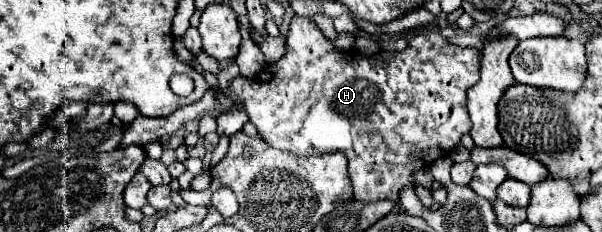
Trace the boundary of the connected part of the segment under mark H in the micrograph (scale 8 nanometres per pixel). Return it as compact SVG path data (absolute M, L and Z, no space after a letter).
M294 16L290 32L286 36L286 54L266 66L254 78L234 78L230 82L230 92L224 96L220 92L208 90L198 102L184 106L164 118L148 118L138 114L136 120L124 132L116 150L122 146L158 140L162 136L174 134L188 120L202 118L206 114L220 114L232 104L242 102L250 116L250 122L258 128L258 134L280 150L288 150L296 156L314 156L328 152L344 152L348 156L348 174L352 180L354 200L376 202L394 200L398 202L400 192L406 186L414 186L412 174L434 160L448 156L464 134L470 132L472 122L466 110L466 92L480 78L480 54L476 48L460 48L450 44L444 36L436 32L418 34L410 40L410 46L402 52L380 52L366 56L358 50L342 52L322 34L312 18Z

